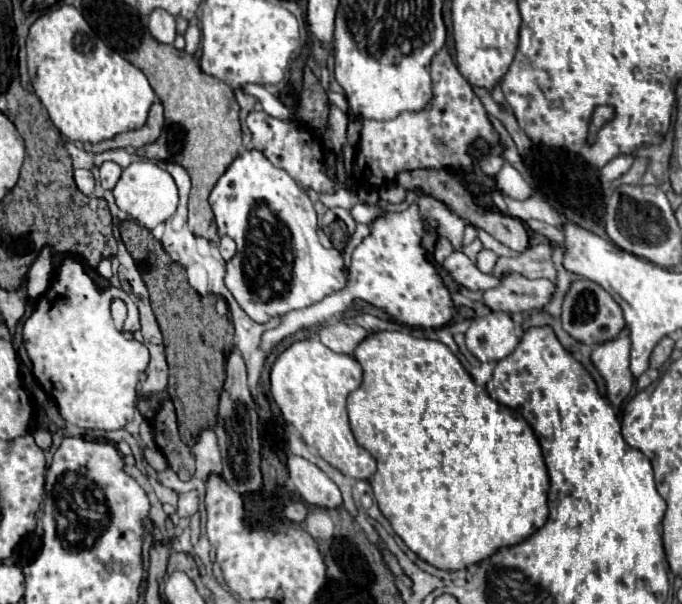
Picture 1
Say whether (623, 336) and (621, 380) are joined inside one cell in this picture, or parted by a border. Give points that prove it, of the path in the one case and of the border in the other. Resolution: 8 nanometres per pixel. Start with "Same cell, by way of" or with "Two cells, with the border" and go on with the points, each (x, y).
Same cell, by way of (621, 358)

